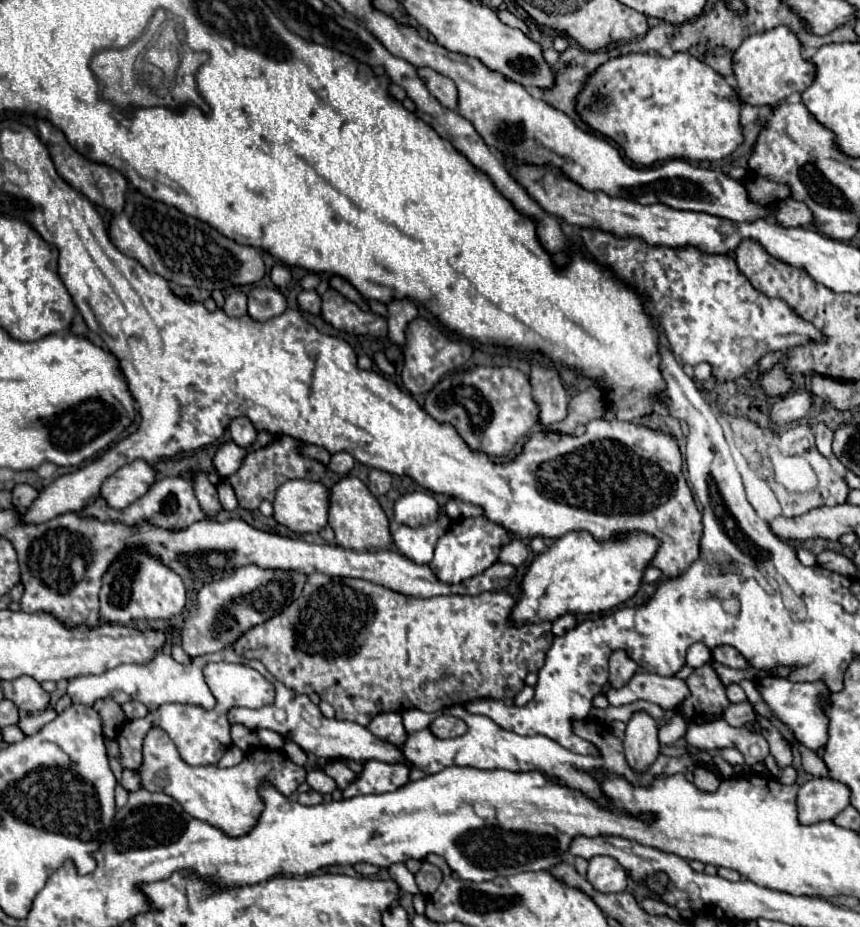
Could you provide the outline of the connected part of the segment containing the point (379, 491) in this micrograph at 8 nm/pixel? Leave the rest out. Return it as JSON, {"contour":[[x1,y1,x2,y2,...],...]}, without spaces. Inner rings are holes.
{"contour":[[373,469,369,473,369,483,367,483,369,491,375,495,375,497,381,497,385,495,389,489,391,489,391,475,385,473,385,471,377,471]]}

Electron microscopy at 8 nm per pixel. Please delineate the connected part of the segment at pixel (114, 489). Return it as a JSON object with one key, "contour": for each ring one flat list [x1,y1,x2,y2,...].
{"contour":[[133,461,117,469,101,485,101,497,111,509,125,509,141,495,147,493,155,479,153,465,145,461]]}

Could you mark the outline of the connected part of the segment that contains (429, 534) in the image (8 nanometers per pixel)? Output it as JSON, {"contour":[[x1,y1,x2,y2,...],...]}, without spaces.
{"contour":[[431,523,431,525,419,527,419,529,399,525,393,533,393,545,407,559,423,565,423,563,431,561,435,543,443,533,445,533,445,527,441,527,439,523]]}

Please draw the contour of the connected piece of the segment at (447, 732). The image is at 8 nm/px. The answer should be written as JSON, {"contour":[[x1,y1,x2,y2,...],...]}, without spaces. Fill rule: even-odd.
{"contour":[[439,715,433,723,431,723,431,731,441,737,441,739,449,739,449,737,461,737,467,731,467,723,459,717,453,715]]}

